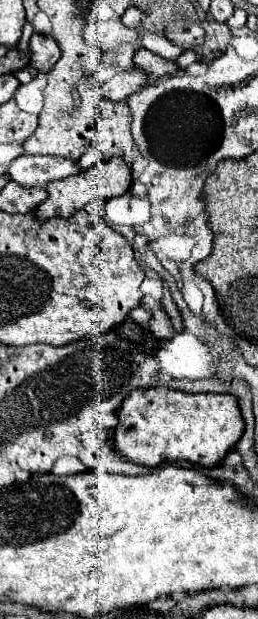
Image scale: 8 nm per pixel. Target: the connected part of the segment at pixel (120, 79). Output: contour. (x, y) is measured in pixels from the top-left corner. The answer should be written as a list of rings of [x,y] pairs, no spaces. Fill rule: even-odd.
[[[132,66],[132,70],[116,74],[106,84],[100,84],[100,88],[108,100],[118,102],[118,100],[126,100],[132,92],[140,92],[140,88],[144,88],[146,82],[148,82],[148,74]]]

